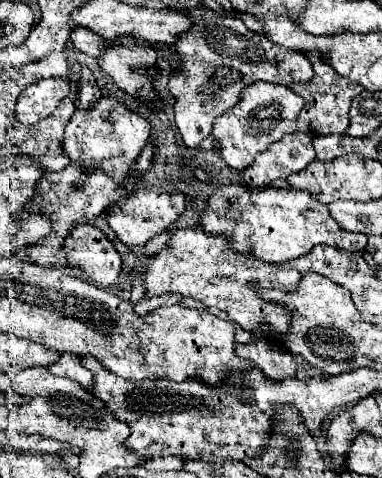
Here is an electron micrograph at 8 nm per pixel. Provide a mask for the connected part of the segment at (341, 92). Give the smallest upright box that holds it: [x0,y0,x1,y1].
[291,50,363,138]

